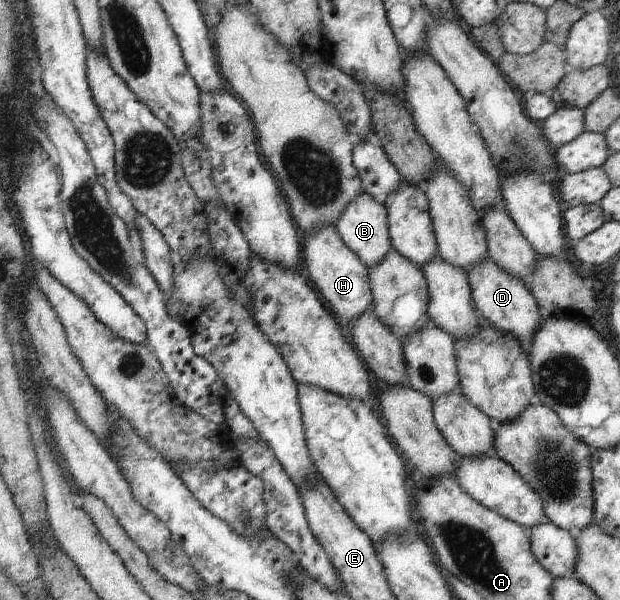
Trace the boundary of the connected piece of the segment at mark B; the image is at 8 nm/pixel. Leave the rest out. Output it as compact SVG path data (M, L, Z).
M363 192L348 207L344 207L344 211L335 225L342 243L350 251L354 251L354 255L360 259L360 263L366 269L372 269L374 265L382 263L382 259L386 259L386 255L390 255L390 251L394 251L390 242L387 217L384 205L377 203L370 195Z

